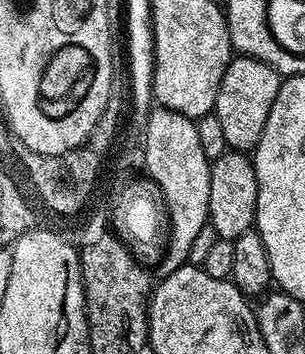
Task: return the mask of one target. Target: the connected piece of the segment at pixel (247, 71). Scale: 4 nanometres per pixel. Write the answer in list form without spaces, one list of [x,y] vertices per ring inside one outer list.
[[[240,55],[228,62],[222,85],[218,85],[214,113],[231,150],[255,152],[262,129],[266,129],[266,117],[270,117],[270,109],[274,109],[274,97],[278,97],[281,82],[280,72],[249,55]]]

